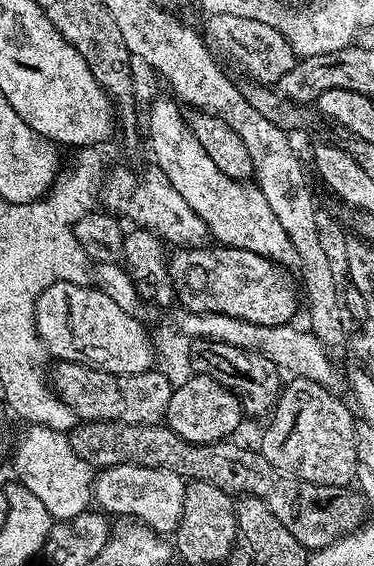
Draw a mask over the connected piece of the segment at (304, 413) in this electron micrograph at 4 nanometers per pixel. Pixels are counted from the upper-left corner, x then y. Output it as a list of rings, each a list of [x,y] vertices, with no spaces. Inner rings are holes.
[[[292,378],[281,389],[271,411],[272,423],[259,435],[258,449],[261,454],[278,468],[281,475],[297,478],[303,482],[313,482],[316,486],[348,486],[356,477],[356,424],[357,415],[353,407],[339,398],[335,389],[329,389],[314,380]]]

